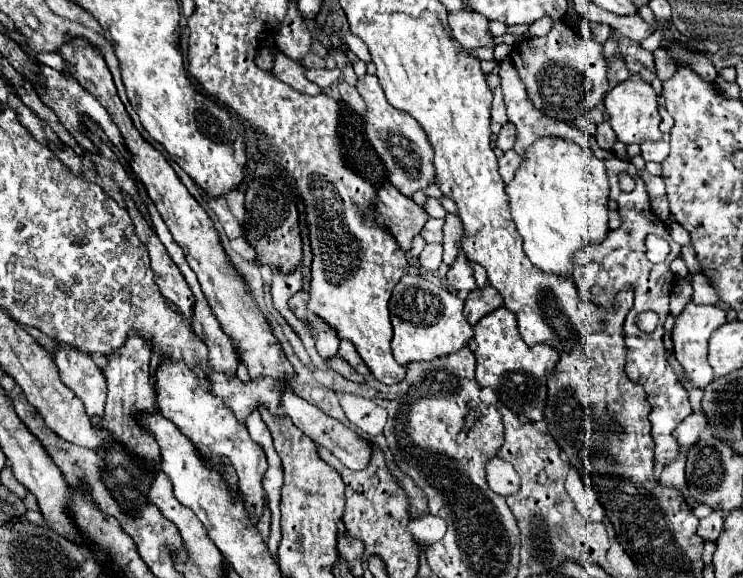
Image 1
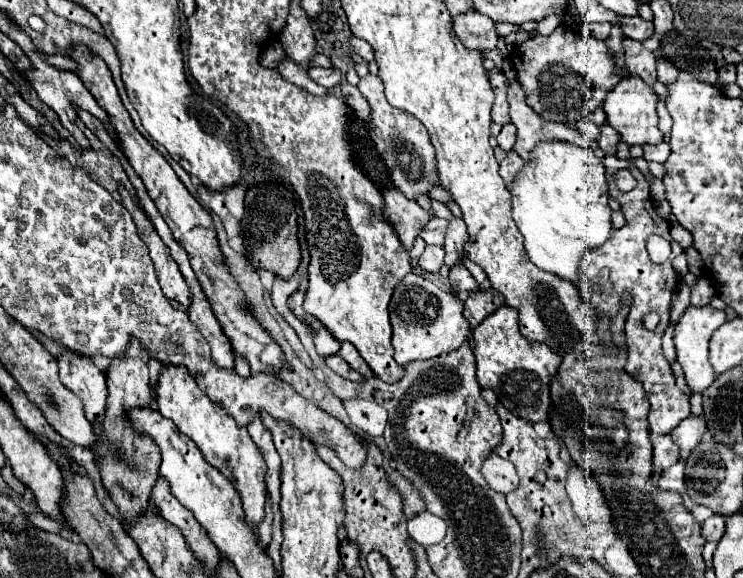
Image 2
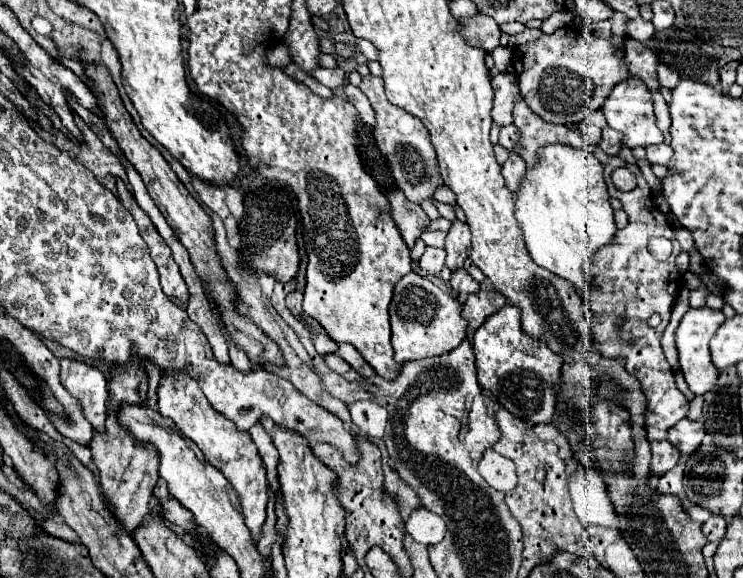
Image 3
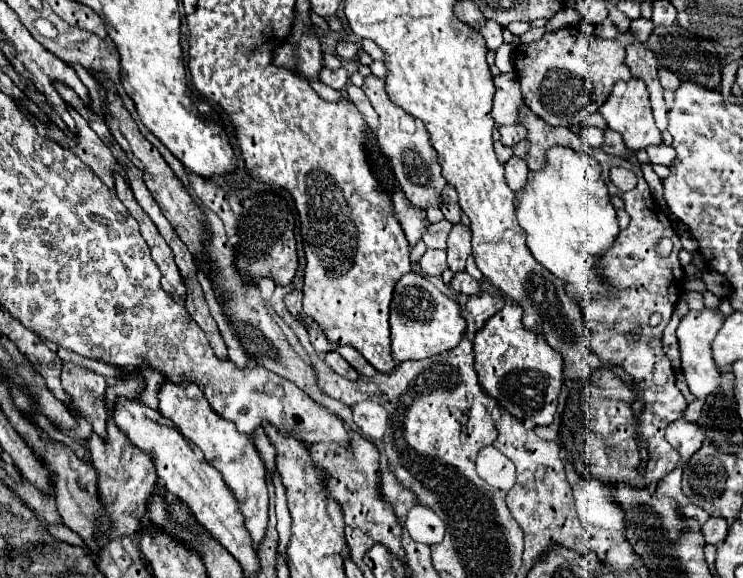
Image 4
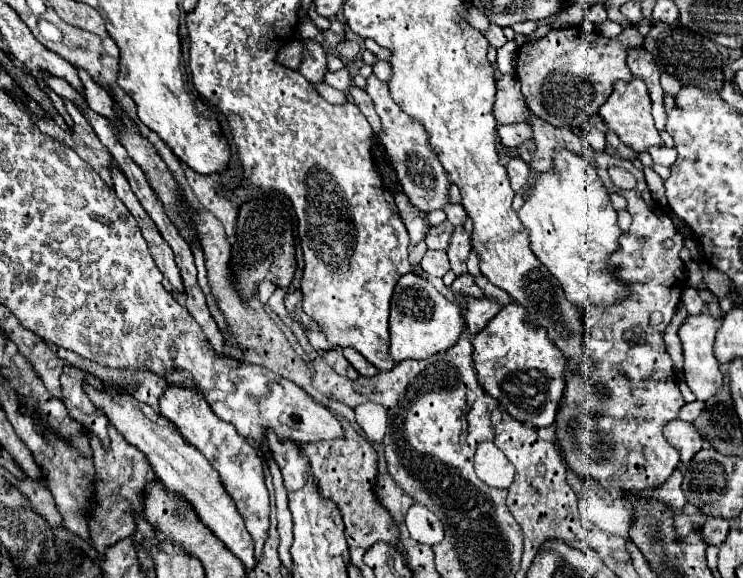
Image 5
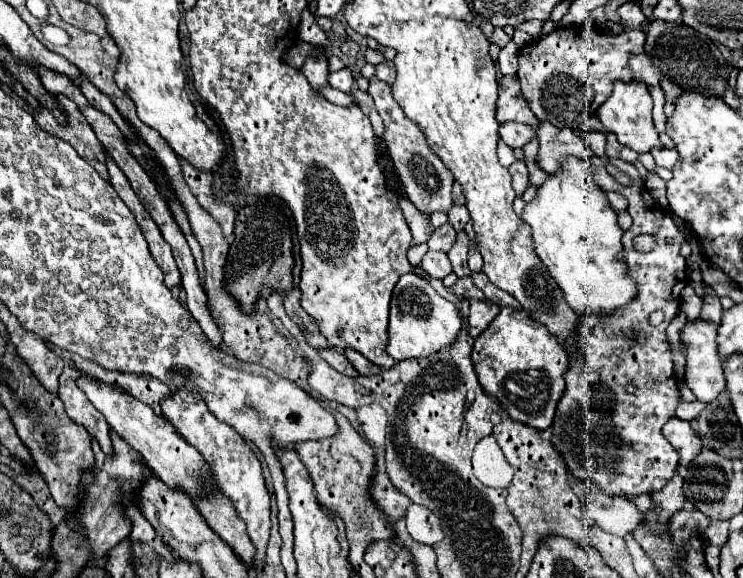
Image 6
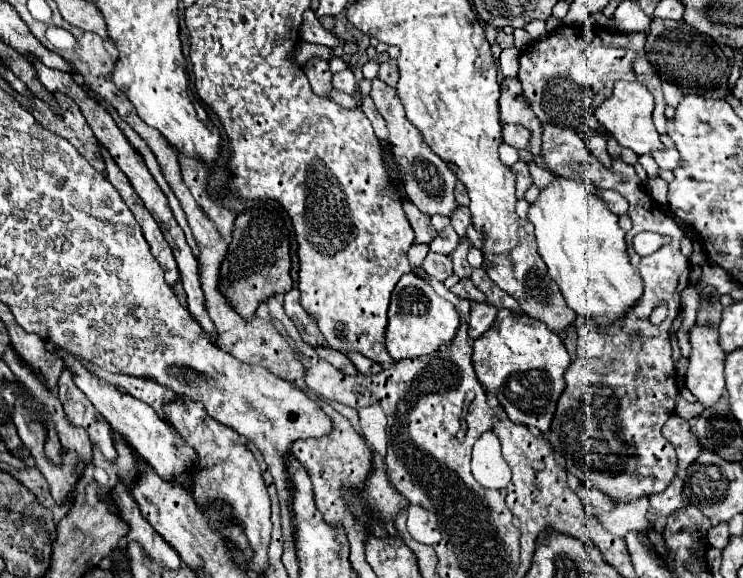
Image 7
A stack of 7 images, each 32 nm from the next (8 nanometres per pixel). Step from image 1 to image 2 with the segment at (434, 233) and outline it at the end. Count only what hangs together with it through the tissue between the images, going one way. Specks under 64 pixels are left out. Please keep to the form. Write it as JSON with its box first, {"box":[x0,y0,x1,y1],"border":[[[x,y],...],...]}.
{"box":[420,218,448,246],"border":[[[430,218],[430,222],[422,228],[420,236],[424,238],[426,244],[438,244],[438,246],[442,246],[442,242],[444,242],[444,226],[446,224],[448,222],[442,220],[442,218]]]}

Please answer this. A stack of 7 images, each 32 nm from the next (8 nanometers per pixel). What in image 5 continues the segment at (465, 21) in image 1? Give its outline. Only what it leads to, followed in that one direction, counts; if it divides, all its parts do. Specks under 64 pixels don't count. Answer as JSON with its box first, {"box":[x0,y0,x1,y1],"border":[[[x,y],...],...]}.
{"box":[484,24,506,48],"border":[[[490,24],[490,28],[484,32],[484,36],[486,36],[488,44],[490,44],[490,46],[494,46],[494,48],[500,48],[500,46],[504,46],[504,44],[506,44],[506,38],[504,38],[502,28],[500,28],[500,26],[496,26],[496,24]]]}

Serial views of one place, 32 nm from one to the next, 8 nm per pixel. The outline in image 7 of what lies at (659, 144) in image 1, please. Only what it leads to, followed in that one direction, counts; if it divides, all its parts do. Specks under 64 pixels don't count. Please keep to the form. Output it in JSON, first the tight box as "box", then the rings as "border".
{"box":[652,148,680,170],"border":[[[672,148],[672,150],[654,150],[652,152],[656,164],[660,168],[666,168],[666,170],[674,170],[676,168],[676,162],[680,160],[680,154]]]}

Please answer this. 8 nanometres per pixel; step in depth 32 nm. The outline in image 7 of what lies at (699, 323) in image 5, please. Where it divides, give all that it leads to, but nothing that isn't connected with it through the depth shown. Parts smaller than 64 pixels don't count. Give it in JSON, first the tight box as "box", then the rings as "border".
{"box":[686,324,726,406],"border":[[[694,324],[688,330],[692,352],[688,356],[686,388],[698,398],[700,404],[712,406],[714,400],[726,390],[724,384],[724,358],[718,344],[718,328],[706,324]]]}

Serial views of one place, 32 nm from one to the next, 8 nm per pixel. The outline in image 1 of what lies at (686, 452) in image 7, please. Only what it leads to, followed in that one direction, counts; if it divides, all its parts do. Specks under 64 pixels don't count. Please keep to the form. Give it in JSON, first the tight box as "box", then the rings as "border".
{"box":[674,410,706,452],"border":[[[698,410],[698,412],[692,412],[686,420],[682,420],[676,430],[674,430],[674,438],[678,440],[680,444],[680,450],[686,452],[692,444],[696,444],[696,438],[700,436],[700,432],[706,428],[706,418],[704,418],[704,412]]]}

